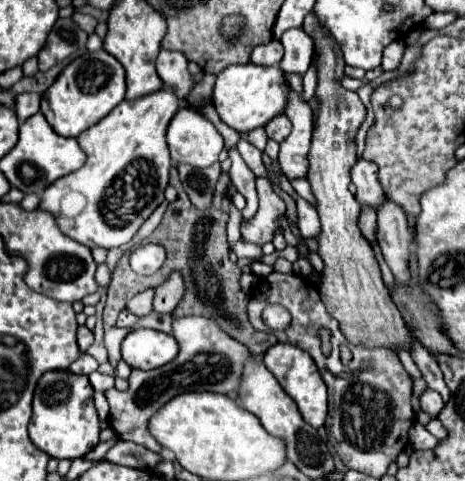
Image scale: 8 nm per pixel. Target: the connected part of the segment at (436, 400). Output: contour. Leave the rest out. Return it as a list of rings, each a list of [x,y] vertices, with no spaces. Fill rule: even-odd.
[[[425,388],[425,390],[421,392],[419,404],[421,404],[421,410],[425,410],[431,418],[435,418],[435,416],[441,412],[441,408],[443,408],[443,400],[441,400],[439,392],[435,392],[435,390],[431,390],[431,388]]]

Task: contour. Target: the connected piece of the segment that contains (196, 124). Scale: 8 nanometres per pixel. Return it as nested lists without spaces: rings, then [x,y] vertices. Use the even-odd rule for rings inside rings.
[[[181,108],[169,122],[167,144],[173,162],[207,168],[219,160],[223,136],[201,112],[193,108]]]

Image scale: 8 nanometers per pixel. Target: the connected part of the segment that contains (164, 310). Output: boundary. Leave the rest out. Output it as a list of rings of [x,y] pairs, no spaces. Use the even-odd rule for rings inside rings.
[[[174,271],[163,285],[156,288],[153,310],[161,314],[171,314],[184,294],[183,276],[179,271]]]

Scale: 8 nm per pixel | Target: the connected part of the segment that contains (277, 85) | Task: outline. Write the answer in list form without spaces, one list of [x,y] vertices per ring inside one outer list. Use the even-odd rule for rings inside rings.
[[[229,66],[217,76],[213,94],[213,106],[219,118],[239,134],[247,134],[253,128],[265,126],[273,116],[281,114],[287,104],[287,88],[283,84],[283,70],[279,66]]]

